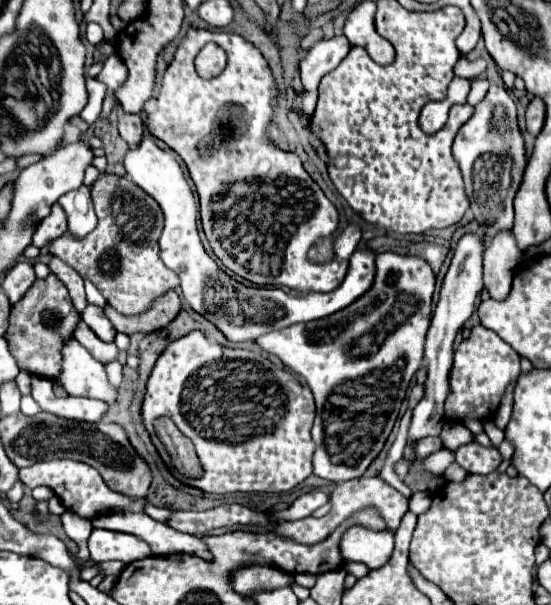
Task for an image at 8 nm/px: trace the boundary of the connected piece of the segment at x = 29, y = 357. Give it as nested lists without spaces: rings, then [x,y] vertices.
[[[50,274],[46,280],[36,280],[26,296],[10,312],[10,328],[6,332],[6,340],[18,366],[28,370],[30,374],[56,378],[62,362],[60,348],[64,340],[72,336],[78,320],[80,314],[72,306],[68,290],[54,274]]]

